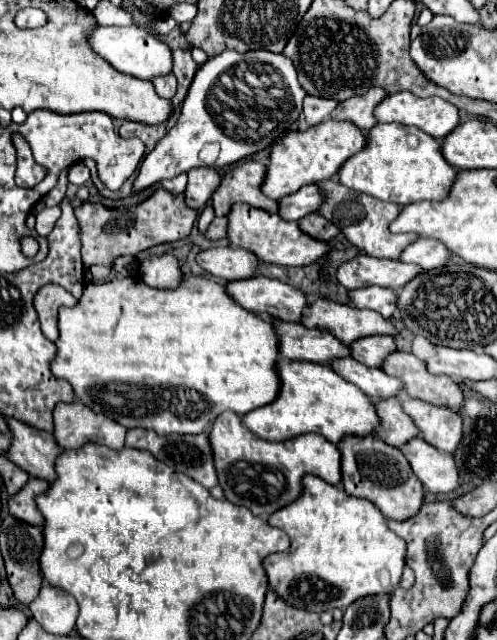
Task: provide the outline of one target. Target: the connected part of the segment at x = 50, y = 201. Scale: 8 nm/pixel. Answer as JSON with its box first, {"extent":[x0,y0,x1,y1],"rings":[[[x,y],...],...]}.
{"extent":[43,169,67,207],"rings":[[[64,169],[59,176],[59,183],[57,183],[57,187],[45,195],[45,199],[43,199],[43,201],[45,201],[45,205],[47,205],[47,207],[53,207],[53,205],[57,205],[57,203],[59,203],[59,201],[61,201],[61,199],[63,199],[65,196],[66,176],[67,169]]]}

